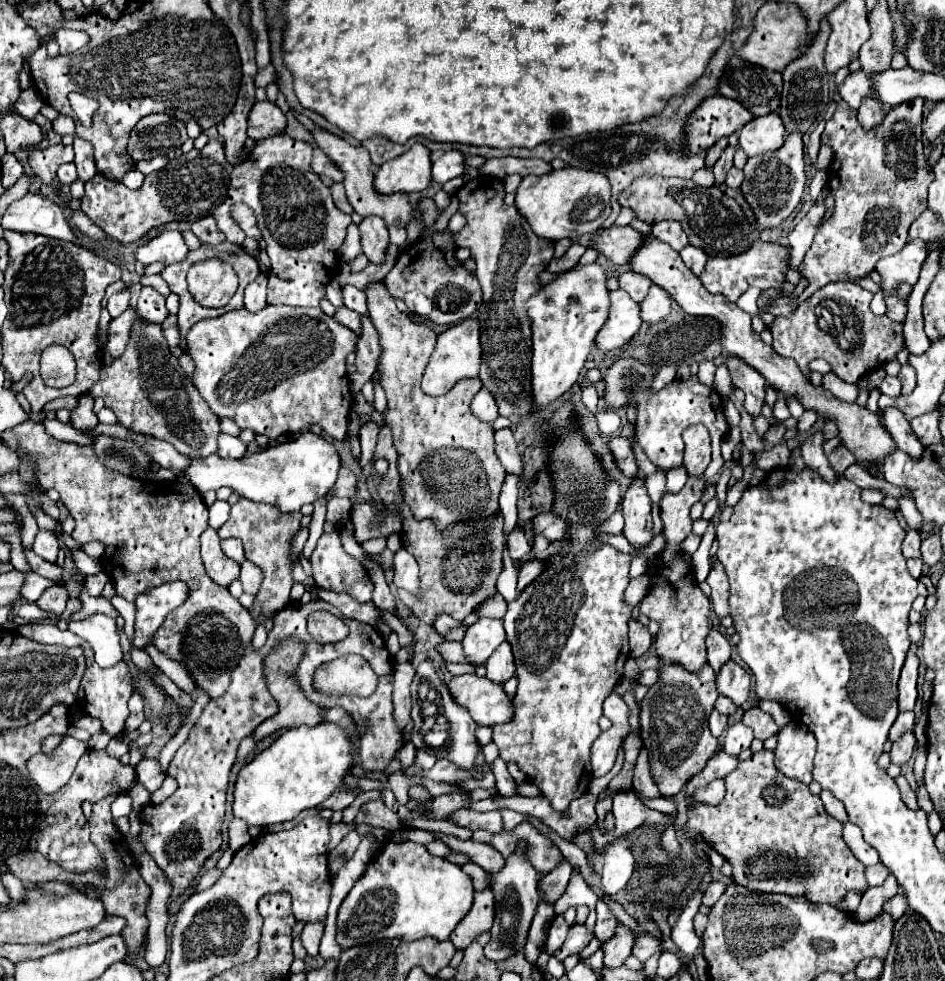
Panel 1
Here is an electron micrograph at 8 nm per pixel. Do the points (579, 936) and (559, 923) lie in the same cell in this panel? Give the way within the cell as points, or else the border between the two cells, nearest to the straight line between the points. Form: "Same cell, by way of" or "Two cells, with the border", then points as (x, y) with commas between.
Two cells, with the border (554, 954), (563, 945), (563, 942), (565, 942), (565, 940), (567, 939), (570, 927)

